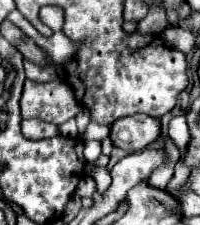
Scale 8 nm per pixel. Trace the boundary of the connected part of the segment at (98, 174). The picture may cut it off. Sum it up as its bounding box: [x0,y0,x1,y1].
[87,164,111,194]

